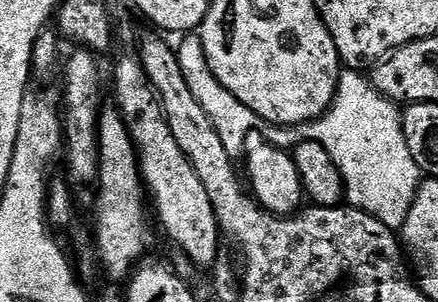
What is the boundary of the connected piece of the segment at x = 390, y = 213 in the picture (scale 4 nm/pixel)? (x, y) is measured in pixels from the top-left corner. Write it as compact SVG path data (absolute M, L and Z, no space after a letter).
M347 69L340 74L335 100L324 115L319 116L319 144L327 150L343 178L345 199L352 207L368 211L392 229L402 228L411 198L421 182L419 166L413 161L403 136L403 117L400 108L371 84L366 74Z

